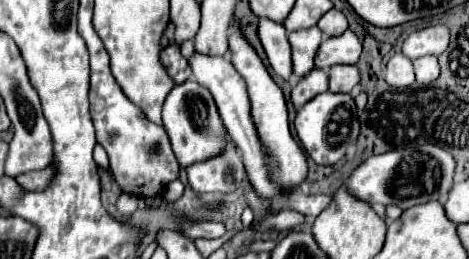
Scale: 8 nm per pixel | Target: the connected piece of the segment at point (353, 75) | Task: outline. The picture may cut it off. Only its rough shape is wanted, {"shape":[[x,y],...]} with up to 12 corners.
{"shape":[[355,65],[329,69],[329,91],[351,93],[359,83]]}

